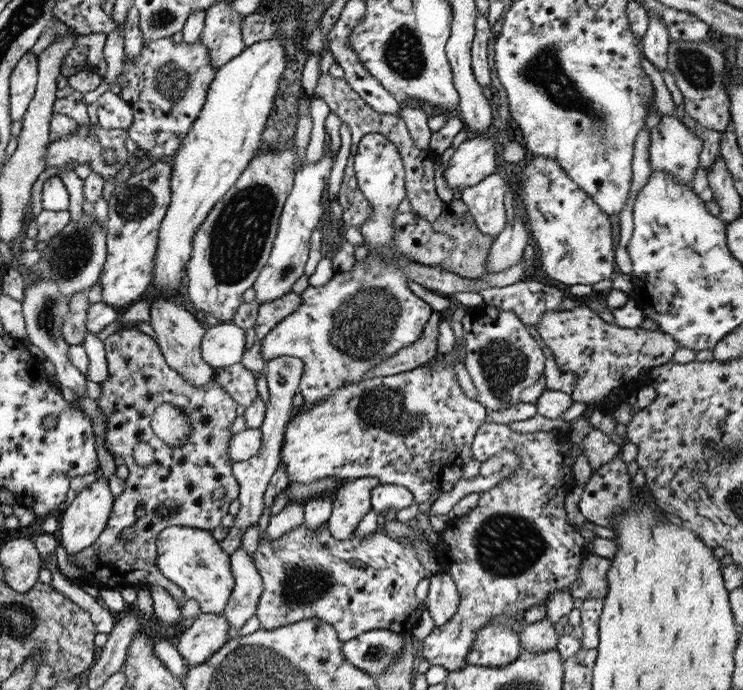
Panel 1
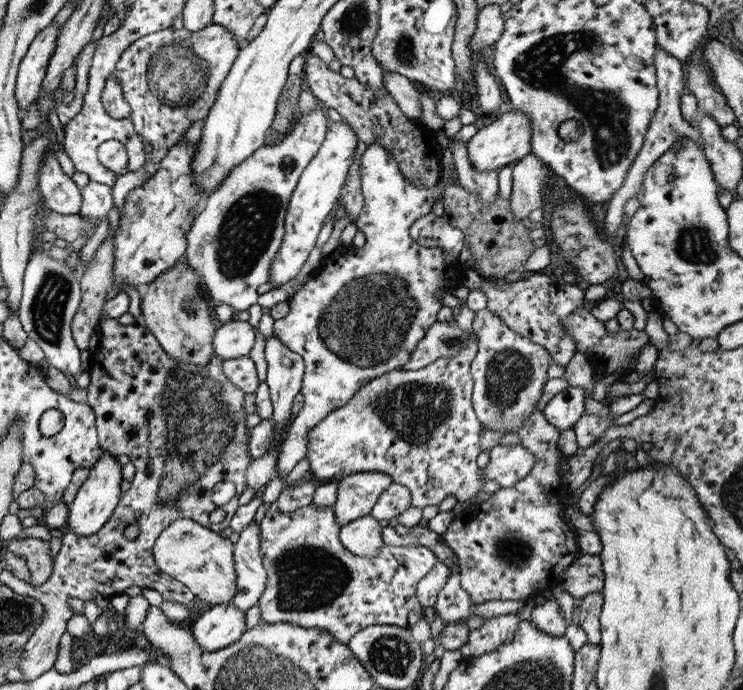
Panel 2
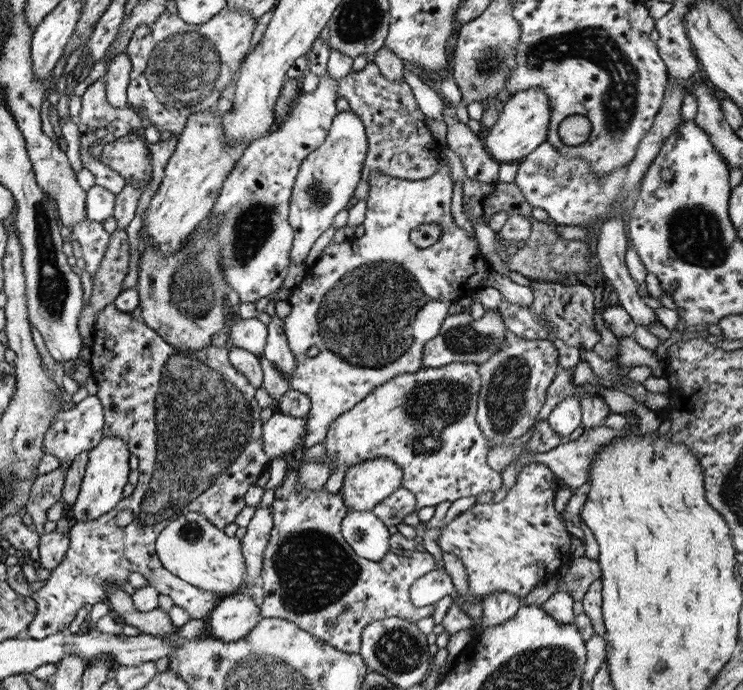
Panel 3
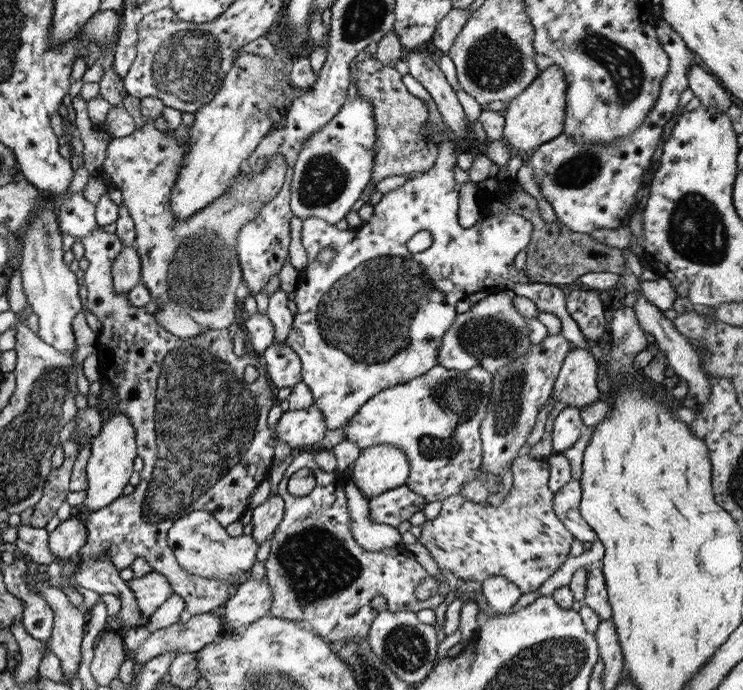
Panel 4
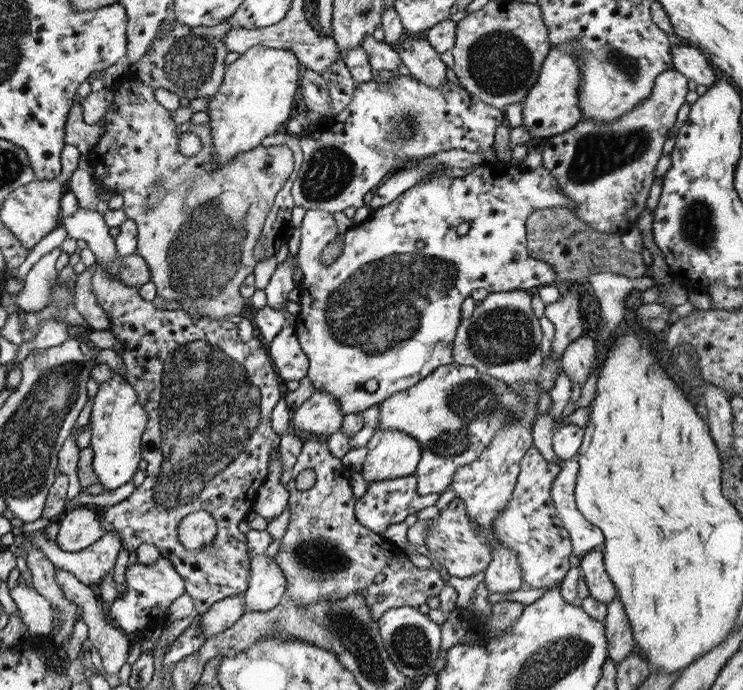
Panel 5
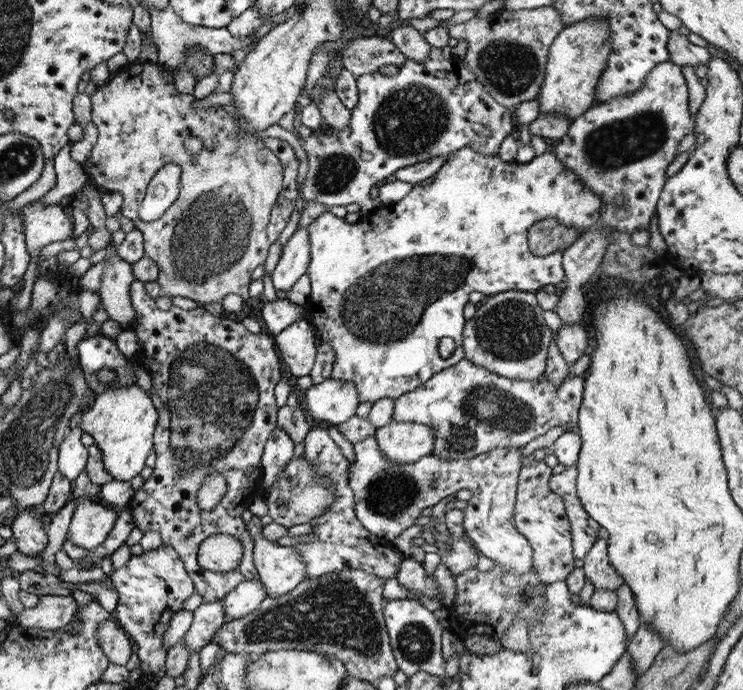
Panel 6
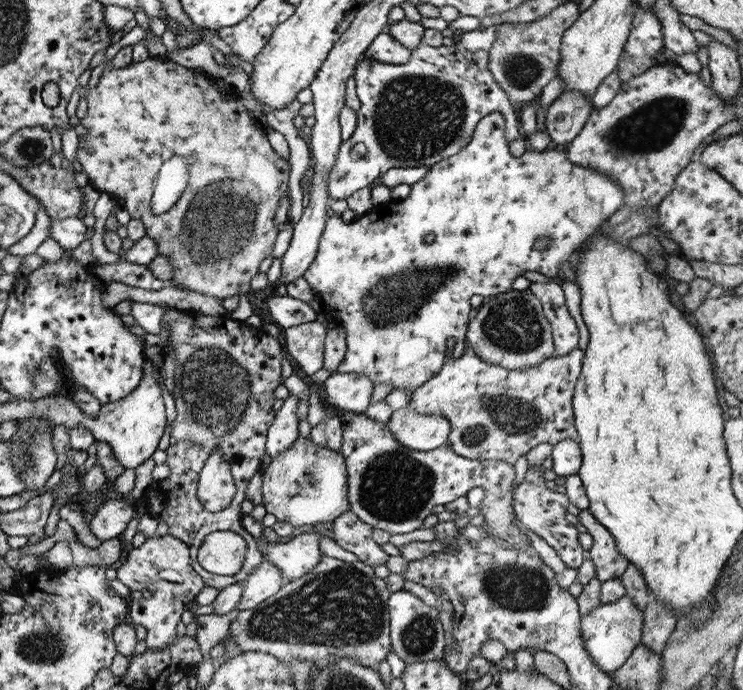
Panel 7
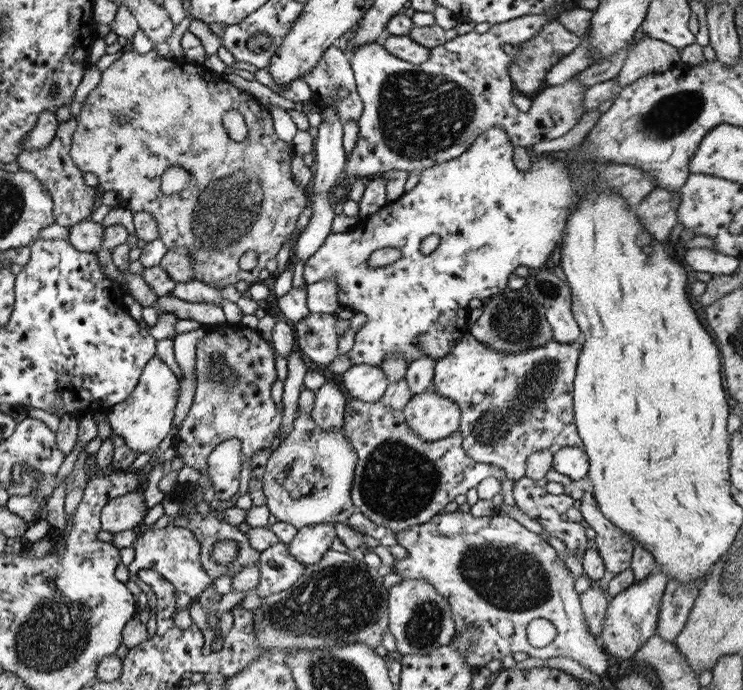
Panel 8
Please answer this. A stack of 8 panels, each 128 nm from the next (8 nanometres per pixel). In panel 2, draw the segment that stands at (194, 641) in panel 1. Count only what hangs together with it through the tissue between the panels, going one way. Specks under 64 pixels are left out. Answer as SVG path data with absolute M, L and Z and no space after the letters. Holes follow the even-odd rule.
M229 600L201 611L191 625L189 637L200 649L214 651L239 640L245 631L244 612Z

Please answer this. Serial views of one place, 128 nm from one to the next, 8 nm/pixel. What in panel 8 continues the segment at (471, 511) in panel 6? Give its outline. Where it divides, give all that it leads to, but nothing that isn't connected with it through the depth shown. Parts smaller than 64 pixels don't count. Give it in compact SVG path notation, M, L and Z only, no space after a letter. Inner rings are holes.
M346 399L342 430L347 444L355 452L355 468L350 490L350 499L357 512L361 512L371 522L389 528L393 533L416 524L427 522L442 510L455 496L466 494L479 481L493 476L498 481L505 476L504 470L493 464L474 462L461 448L461 435L455 431L441 440L423 442L407 426L401 409L385 406L381 401L363 402L359 399Z

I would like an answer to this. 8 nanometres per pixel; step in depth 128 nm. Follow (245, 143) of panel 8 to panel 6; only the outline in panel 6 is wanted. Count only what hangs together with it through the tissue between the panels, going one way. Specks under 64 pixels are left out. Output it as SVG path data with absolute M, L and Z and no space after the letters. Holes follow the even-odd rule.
M131 62L121 70L111 74L102 86L97 87L94 92L90 94L91 123L95 125L97 136L89 156L81 164L82 168L88 175L89 182L95 187L102 191L119 192L122 196L122 203L120 205L122 216L132 220L134 228L141 231L144 242L144 256L149 257L158 266L158 277L155 280L160 286L158 296L182 296L183 298L189 298L189 300L205 304L209 302L221 302L221 299L227 296L227 294L238 294L244 302L248 298L247 286L250 282L251 271L257 268L259 264L263 264L268 255L270 242L267 240L266 226L272 206L275 204L282 187L284 175L282 164L274 153L263 144L262 139L253 137L252 135L246 135L244 132L239 132L239 129L236 127L236 122L233 120L233 116L227 114L225 110L219 107L195 108L195 106L193 106L193 96L177 92L175 84L170 83L165 76L165 72L162 73L160 69L161 67L159 67L158 64L152 65L151 63ZM185 138L198 138L202 144L201 150L199 150L197 154L189 154L183 146ZM165 163L177 164L182 170L180 172L180 191L178 192L177 198L173 201L173 204L171 204L159 218L149 222L143 222L139 220L138 217L139 203L146 193L149 180L151 180L151 177L157 172L158 167Z

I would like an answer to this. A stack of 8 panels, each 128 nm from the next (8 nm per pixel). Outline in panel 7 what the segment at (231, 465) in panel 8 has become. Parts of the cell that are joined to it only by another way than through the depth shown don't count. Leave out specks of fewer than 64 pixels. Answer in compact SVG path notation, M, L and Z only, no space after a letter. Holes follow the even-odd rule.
M216 447L198 474L196 495L207 512L217 512L225 508L235 494L236 486L221 452L222 450Z

